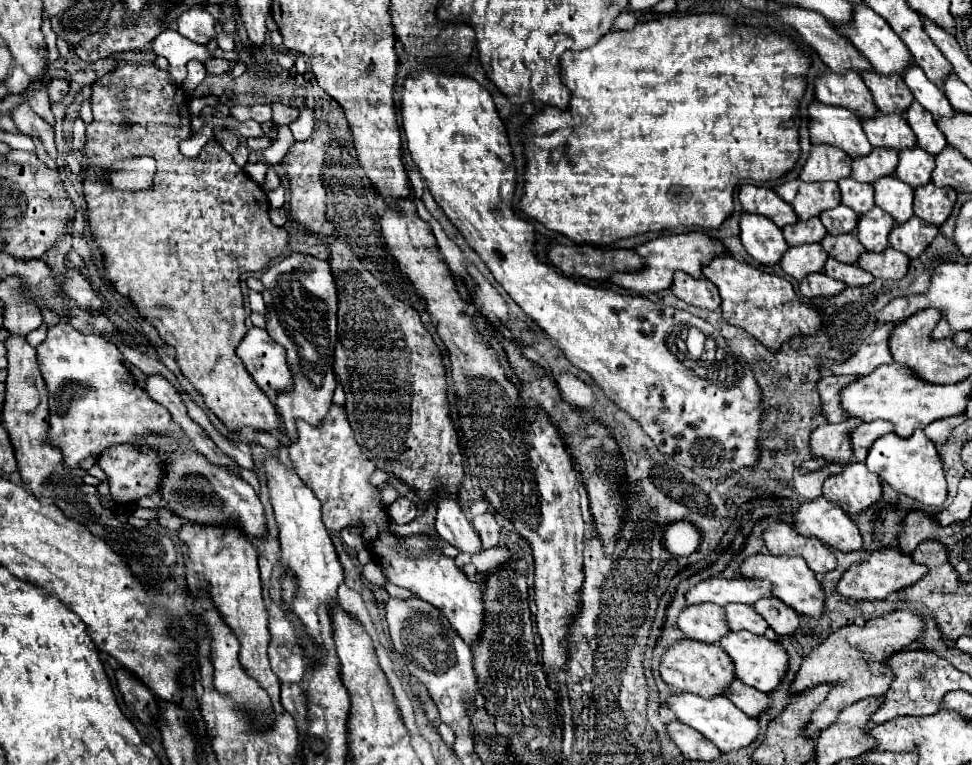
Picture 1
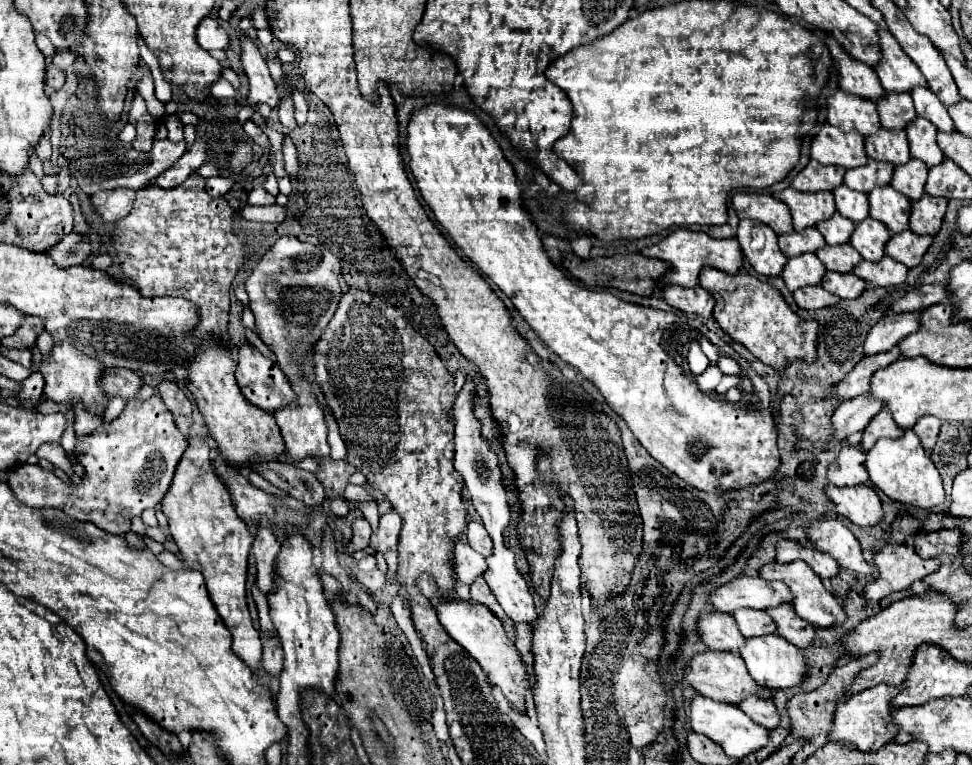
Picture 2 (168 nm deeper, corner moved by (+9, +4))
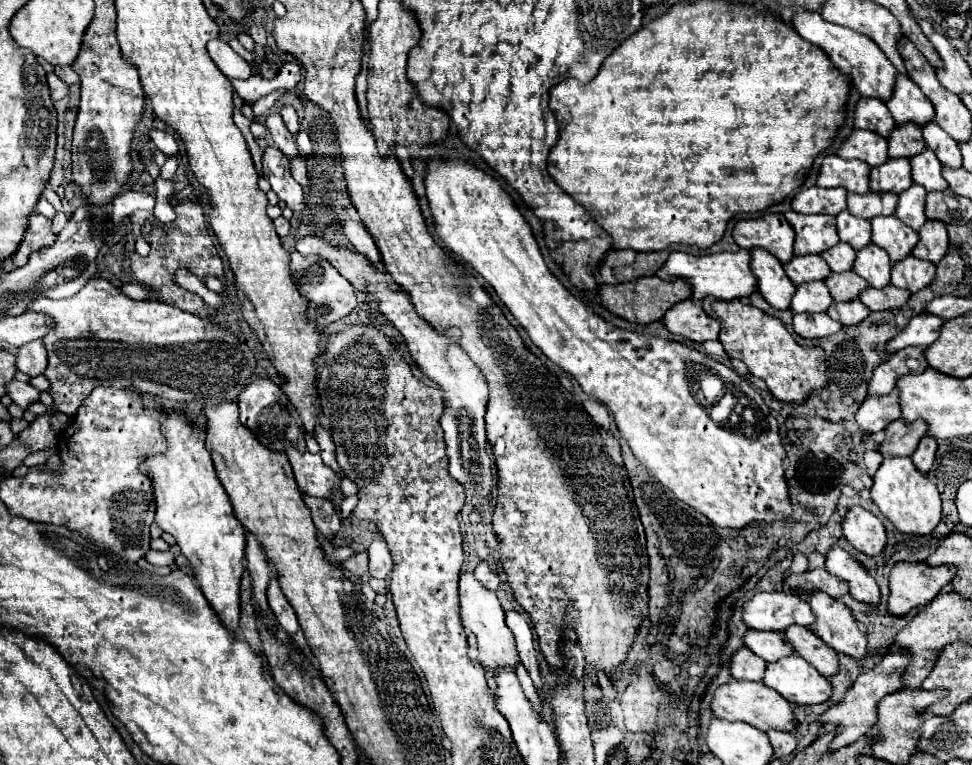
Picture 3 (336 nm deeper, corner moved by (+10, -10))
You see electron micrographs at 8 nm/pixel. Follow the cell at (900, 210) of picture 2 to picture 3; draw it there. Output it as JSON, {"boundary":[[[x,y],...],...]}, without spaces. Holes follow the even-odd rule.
{"boundary":[[[875,216],[871,220],[873,226],[873,242],[881,246],[891,262],[899,262],[911,254],[917,244],[917,232],[903,224],[897,216]]]}

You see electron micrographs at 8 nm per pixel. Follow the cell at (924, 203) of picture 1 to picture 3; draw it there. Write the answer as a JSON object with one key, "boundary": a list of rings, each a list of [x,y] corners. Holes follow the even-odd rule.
{"boundary":[[[927,220],[919,230],[919,242],[913,248],[913,256],[937,264],[947,252],[947,228],[939,220]]]}

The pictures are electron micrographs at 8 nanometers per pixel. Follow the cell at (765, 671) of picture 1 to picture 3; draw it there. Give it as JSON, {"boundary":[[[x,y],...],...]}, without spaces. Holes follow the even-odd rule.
{"boundary":[[[795,654],[767,664],[761,682],[765,686],[777,690],[791,704],[821,704],[821,702],[829,700],[829,696],[831,696],[829,680],[825,676],[821,676],[809,662],[805,662],[801,656],[795,656]]]}

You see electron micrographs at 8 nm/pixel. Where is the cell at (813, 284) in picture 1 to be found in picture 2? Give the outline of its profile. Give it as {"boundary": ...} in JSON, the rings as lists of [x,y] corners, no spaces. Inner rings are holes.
{"boundary":[[[806,286],[802,290],[794,292],[794,302],[802,308],[802,310],[818,310],[818,308],[826,308],[826,306],[834,306],[838,304],[838,296],[826,292],[822,286]]]}

